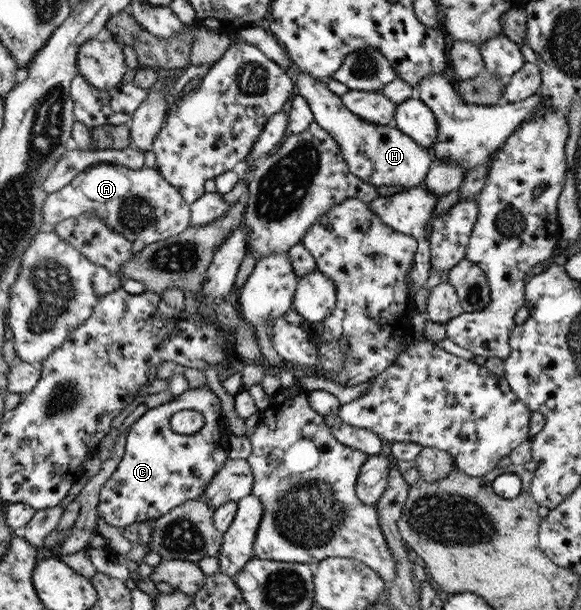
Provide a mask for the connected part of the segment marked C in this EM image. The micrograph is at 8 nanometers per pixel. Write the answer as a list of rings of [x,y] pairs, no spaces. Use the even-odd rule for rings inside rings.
[[[207,386],[188,388],[172,401],[167,401],[154,409],[148,409],[138,421],[131,425],[127,433],[124,455],[111,477],[101,488],[97,506],[101,519],[108,526],[119,529],[147,521],[147,519],[156,520],[187,500],[200,499],[207,489],[207,484],[211,482],[215,474],[219,473],[228,458],[228,448],[232,437],[229,430],[228,422],[222,414],[219,397]],[[187,409],[201,413],[205,420],[203,427],[189,435],[173,432],[169,421],[175,413]]]

